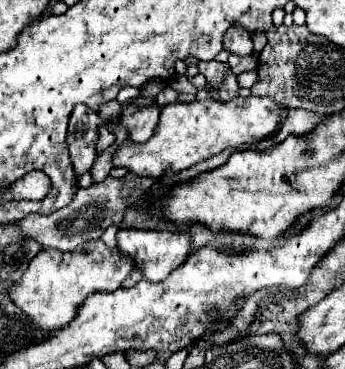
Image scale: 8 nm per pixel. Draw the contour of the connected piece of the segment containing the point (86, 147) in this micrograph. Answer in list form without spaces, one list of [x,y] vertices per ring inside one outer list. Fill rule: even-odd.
[[[77,105],[71,113],[69,119],[69,131],[67,131],[67,141],[69,141],[69,151],[71,151],[71,161],[75,167],[75,173],[85,173],[97,159],[97,123],[103,125],[103,119],[97,115],[87,105]]]

